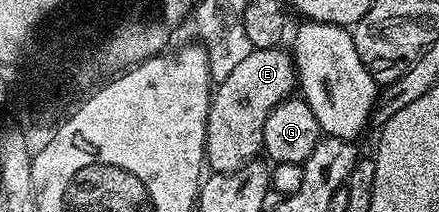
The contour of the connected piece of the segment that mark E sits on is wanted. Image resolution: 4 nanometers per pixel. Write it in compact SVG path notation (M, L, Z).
M277 46L274 48L252 48L250 52L245 54L242 62L235 66L234 70L230 72L224 79L215 85L212 93L212 99L208 105L208 121L206 122L206 134L204 135L204 155L206 157L206 164L212 172L223 172L225 174L236 174L241 171L240 168L247 162L248 156L252 156L255 152L259 153L264 146L264 123L266 118L270 118L270 114L277 108L283 100L289 99L293 95L294 89L297 87L296 64L293 60L293 53L286 50L283 52L283 47Z

